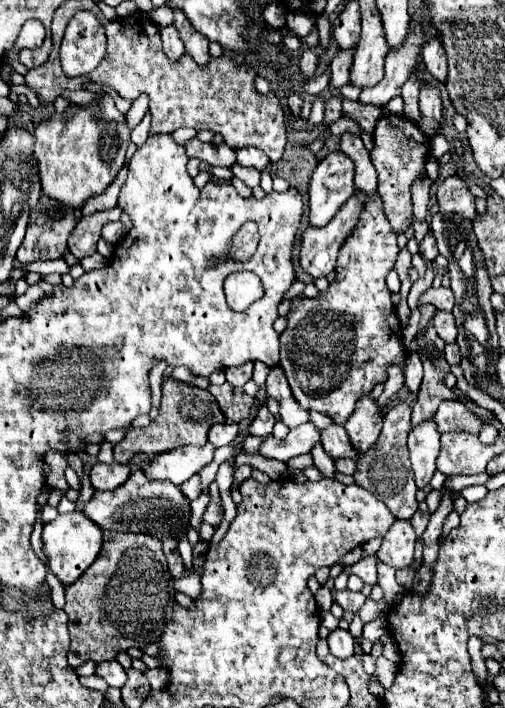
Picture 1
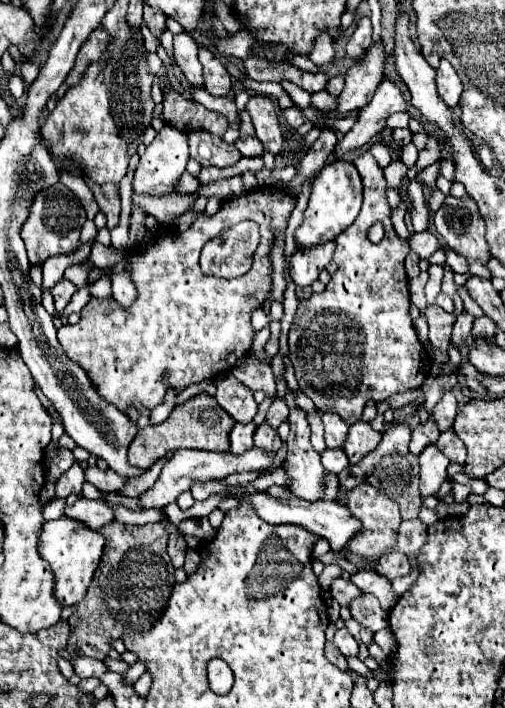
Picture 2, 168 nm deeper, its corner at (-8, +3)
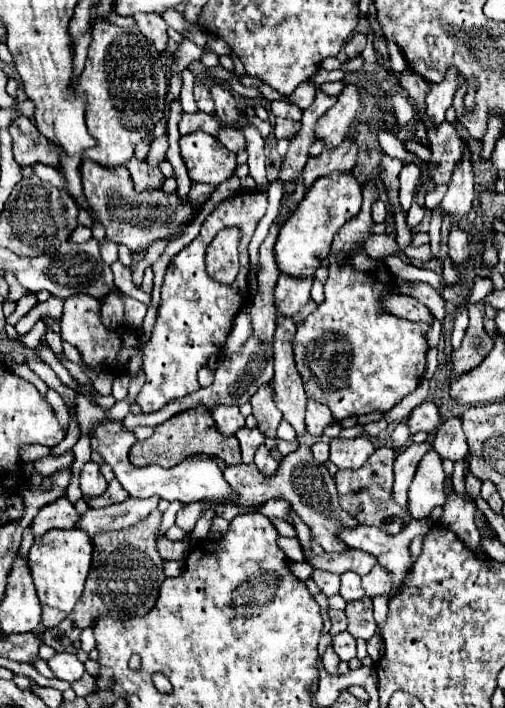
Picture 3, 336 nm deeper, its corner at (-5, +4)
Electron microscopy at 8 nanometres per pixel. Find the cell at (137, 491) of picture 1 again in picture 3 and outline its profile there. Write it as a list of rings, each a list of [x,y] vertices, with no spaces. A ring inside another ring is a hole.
[[[58,498],[56,502],[40,508],[40,512],[32,520],[30,528],[32,528],[32,534],[38,538],[54,528],[60,528],[60,530],[74,528],[76,522],[78,522],[78,512],[76,512],[74,504],[68,498]]]

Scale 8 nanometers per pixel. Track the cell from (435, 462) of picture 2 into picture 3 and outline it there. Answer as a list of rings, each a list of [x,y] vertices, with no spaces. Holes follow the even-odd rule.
[[[430,450],[424,454],[424,458],[418,464],[416,476],[410,484],[410,516],[414,520],[428,518],[430,512],[436,506],[444,506],[444,470],[442,470],[442,458]]]

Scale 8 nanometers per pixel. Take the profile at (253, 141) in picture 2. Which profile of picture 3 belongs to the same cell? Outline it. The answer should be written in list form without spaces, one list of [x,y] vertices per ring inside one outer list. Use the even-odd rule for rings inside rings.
[[[220,128],[220,132],[216,134],[216,140],[220,140],[220,144],[224,144],[228,150],[232,152],[242,152],[246,150],[246,140],[242,136],[240,130],[232,130],[232,128]]]

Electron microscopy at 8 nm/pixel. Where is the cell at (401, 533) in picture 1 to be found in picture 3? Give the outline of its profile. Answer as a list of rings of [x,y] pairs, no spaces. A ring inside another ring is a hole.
[[[374,566],[366,576],[362,576],[362,588],[368,598],[388,594],[392,588],[392,576],[382,566]]]

